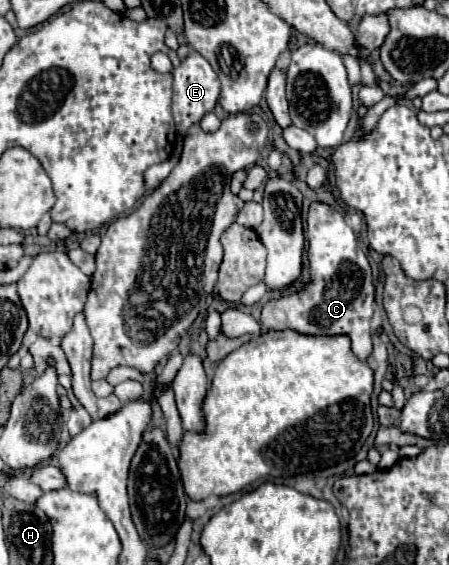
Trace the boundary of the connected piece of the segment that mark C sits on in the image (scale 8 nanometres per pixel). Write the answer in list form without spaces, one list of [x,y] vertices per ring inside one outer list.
[[[311,203],[307,213],[307,241],[309,265],[313,283],[305,285],[293,295],[273,299],[263,307],[261,325],[265,331],[293,329],[307,335],[335,335],[347,333],[357,357],[371,355],[371,315],[373,315],[373,277],[371,265],[361,251],[353,229],[345,217],[327,203]]]

